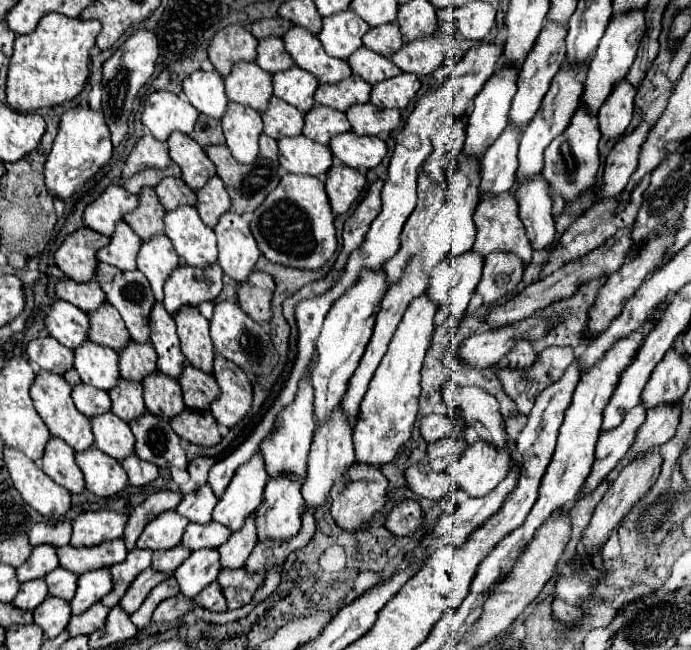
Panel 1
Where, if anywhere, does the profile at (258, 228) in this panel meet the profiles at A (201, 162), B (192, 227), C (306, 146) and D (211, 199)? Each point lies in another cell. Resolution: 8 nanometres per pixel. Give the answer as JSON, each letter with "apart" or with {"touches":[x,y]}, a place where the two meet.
{"A":"apart","B":"apart","C":{"touches":[306,173]},"D":"apart"}

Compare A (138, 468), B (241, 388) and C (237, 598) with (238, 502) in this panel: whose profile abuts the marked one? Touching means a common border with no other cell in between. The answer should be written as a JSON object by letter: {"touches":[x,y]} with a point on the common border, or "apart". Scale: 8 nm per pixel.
{"A":"apart","B":"apart","C":"apart"}

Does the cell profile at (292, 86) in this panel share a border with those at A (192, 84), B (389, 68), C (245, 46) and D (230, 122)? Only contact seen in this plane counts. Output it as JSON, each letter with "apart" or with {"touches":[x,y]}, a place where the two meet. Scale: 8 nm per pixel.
{"A":"apart","B":"apart","C":"apart","D":"apart"}

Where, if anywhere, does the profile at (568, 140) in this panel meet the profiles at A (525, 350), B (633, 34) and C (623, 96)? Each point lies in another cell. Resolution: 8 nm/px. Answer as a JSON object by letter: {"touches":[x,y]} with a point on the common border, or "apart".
{"A":"apart","B":{"touches":[587,109]},"C":{"touches":[598,125]}}

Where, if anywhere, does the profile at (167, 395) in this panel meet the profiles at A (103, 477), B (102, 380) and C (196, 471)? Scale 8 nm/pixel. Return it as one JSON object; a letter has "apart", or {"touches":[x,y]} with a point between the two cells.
{"A":"apart","B":"apart","C":"apart"}

